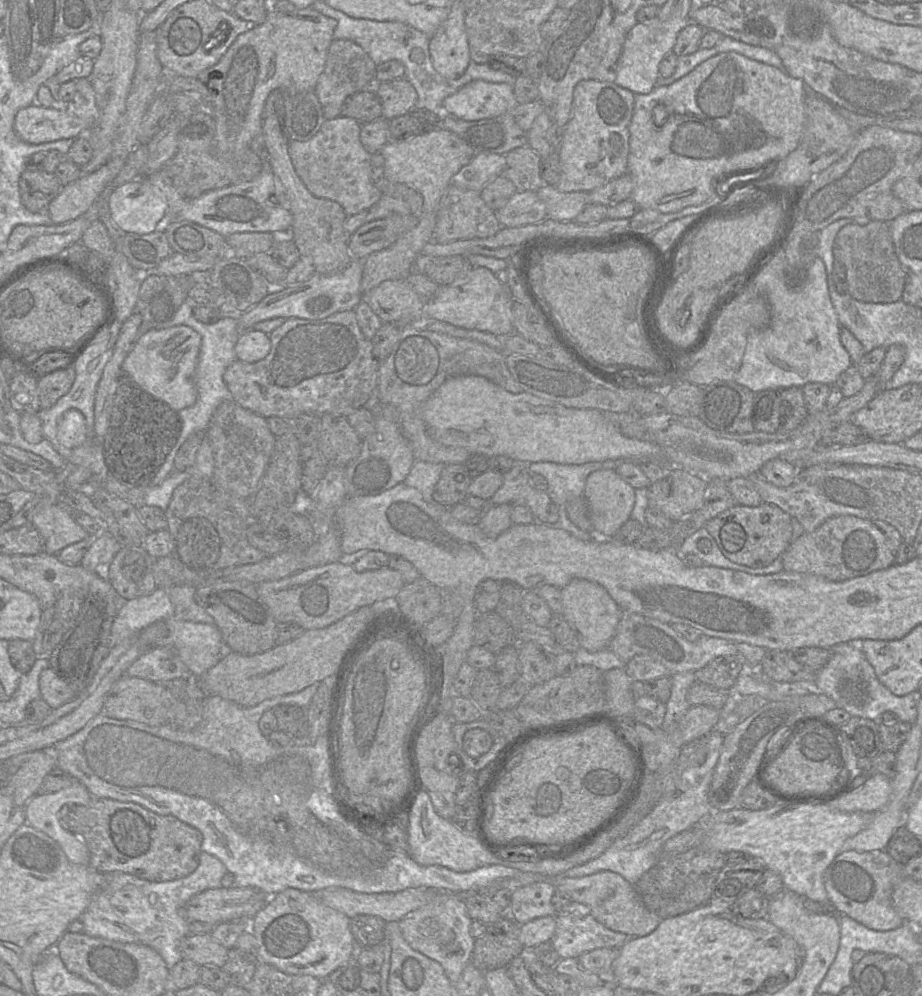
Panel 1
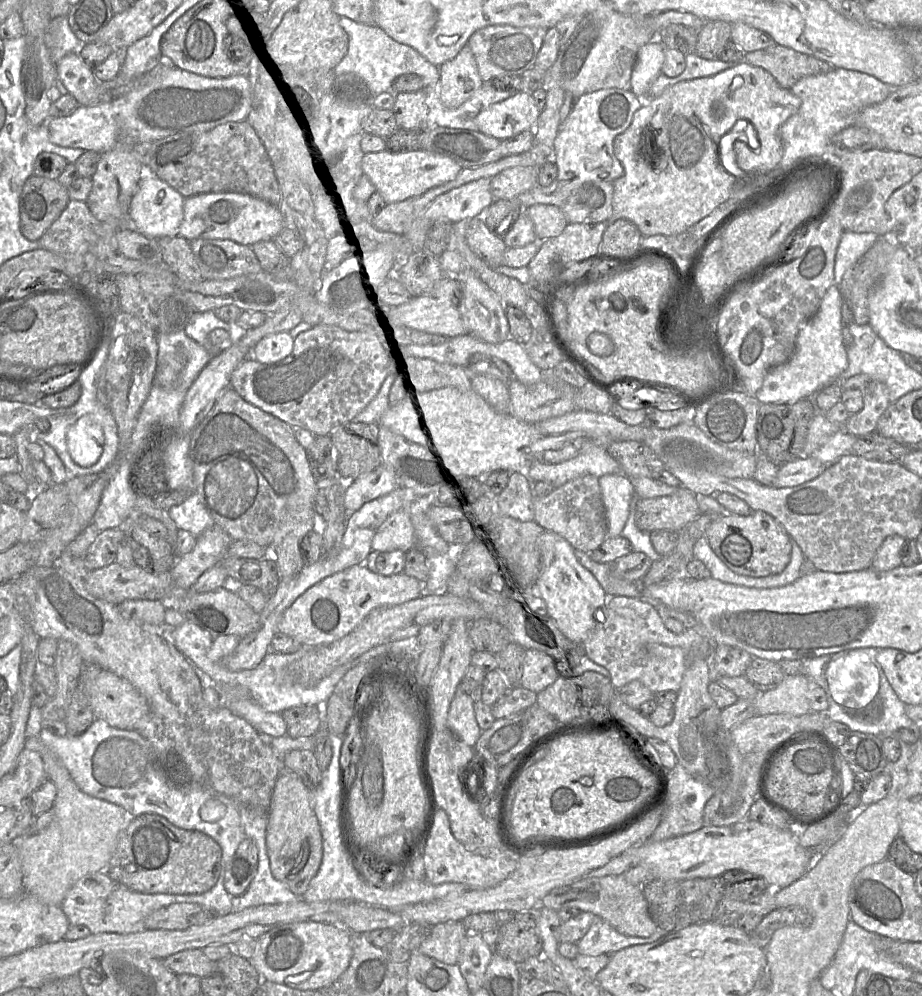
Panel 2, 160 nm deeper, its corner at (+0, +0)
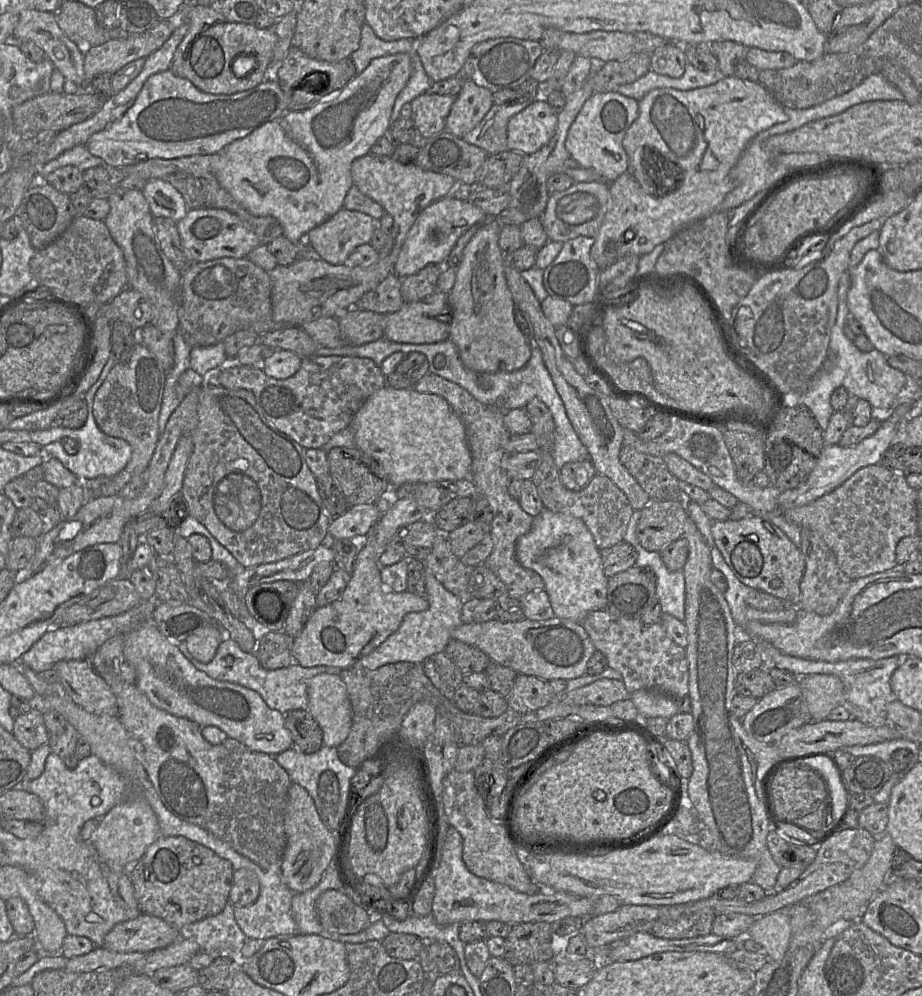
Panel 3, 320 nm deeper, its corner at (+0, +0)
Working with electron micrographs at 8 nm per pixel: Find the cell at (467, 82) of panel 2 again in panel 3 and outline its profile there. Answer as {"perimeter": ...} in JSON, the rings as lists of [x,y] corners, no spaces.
{"perimeter":[[[465,78],[461,91],[455,96],[445,130],[463,138],[482,121],[493,104],[493,92]]]}

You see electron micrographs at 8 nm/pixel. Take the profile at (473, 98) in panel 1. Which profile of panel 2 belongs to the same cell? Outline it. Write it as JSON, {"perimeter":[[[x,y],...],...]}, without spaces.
{"perimeter":[[[518,91],[483,109],[476,124],[480,132],[504,141],[533,129],[540,112],[531,94]]]}

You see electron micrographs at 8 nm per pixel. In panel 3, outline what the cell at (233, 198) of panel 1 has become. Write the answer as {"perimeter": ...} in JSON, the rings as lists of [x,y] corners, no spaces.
{"perimeter":[[[189,209],[176,226],[181,244],[192,263],[219,258],[246,258],[250,251],[261,244],[258,236],[235,214],[224,209]]]}

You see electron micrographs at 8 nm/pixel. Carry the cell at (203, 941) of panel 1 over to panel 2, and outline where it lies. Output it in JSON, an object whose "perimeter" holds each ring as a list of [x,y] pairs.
{"perimeter":[[[190,949],[173,954],[163,960],[175,975],[190,974],[200,979],[215,973],[216,962],[211,961],[202,949]]]}

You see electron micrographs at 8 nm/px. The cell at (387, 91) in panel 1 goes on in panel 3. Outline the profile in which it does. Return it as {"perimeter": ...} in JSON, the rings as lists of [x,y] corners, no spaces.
{"perimeter":[[[425,93],[410,102],[411,120],[423,139],[432,138],[445,130],[454,101],[455,96]]]}

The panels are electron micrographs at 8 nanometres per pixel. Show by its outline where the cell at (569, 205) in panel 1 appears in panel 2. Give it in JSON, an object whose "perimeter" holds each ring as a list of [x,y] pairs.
{"perimeter":[[[535,204],[525,210],[533,222],[537,238],[542,241],[558,236],[568,224],[559,206]]]}

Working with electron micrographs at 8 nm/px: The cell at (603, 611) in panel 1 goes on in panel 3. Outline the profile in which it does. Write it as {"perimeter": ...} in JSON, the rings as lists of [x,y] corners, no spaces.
{"perimeter":[[[543,509],[534,518],[530,531],[518,539],[515,552],[521,566],[535,571],[543,579],[544,590],[556,617],[581,622],[589,613],[606,608],[608,578],[602,568],[600,549],[581,519]]]}

